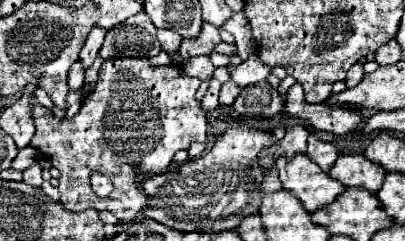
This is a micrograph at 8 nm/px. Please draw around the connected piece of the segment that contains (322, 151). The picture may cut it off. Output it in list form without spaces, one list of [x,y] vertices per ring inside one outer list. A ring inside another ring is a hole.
[[[310,134],[306,154],[308,154],[310,158],[314,158],[314,162],[316,162],[324,172],[328,172],[328,170],[334,166],[336,158],[340,156],[340,152],[336,150],[336,146],[334,146],[334,144],[318,140],[318,138],[316,138],[316,134]]]

